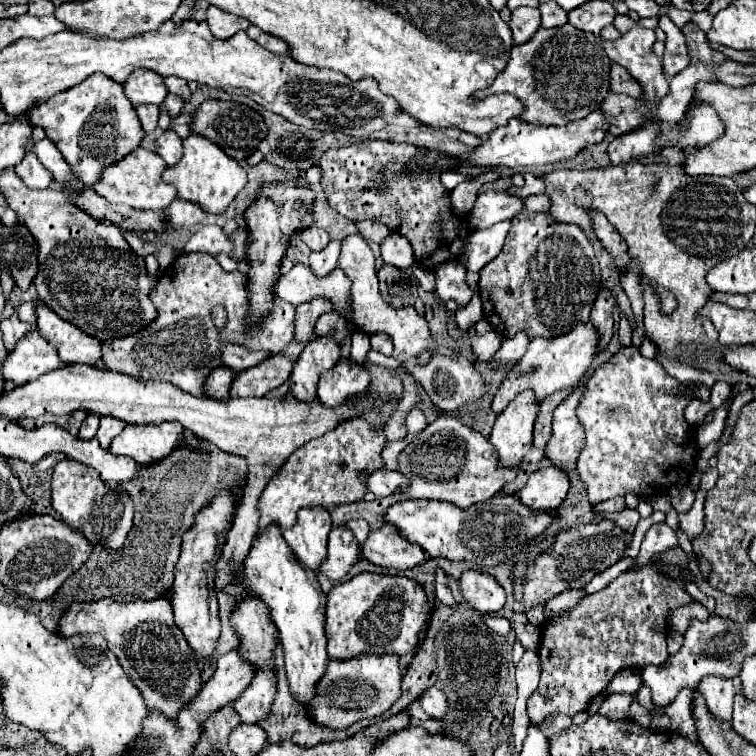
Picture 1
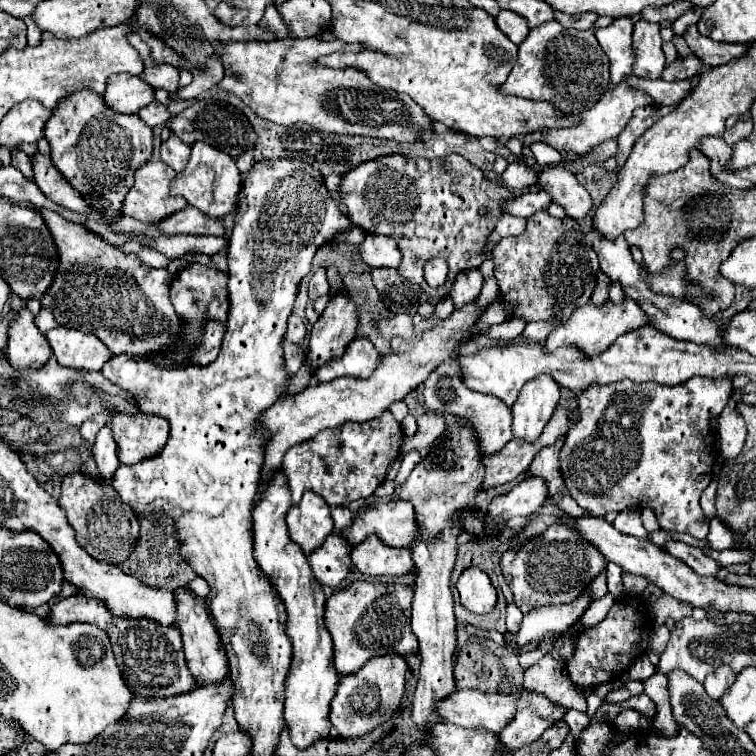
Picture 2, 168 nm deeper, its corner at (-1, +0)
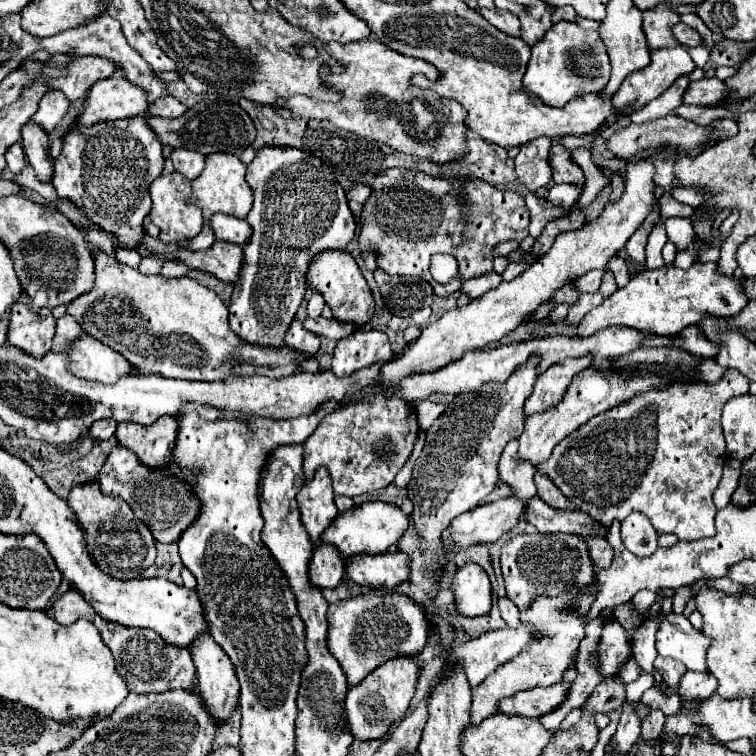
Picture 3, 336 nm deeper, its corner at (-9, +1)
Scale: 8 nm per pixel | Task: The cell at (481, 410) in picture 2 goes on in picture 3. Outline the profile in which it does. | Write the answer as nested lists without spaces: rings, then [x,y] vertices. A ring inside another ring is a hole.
[[[509,441],[507,447],[505,447],[503,453],[501,453],[501,459],[499,459],[499,477],[513,487],[513,493],[515,493],[517,497],[521,497],[521,499],[531,499],[531,497],[537,493],[533,475],[535,475],[535,467],[533,467],[531,463],[527,463],[527,461],[519,461],[519,459],[517,459],[517,441]]]

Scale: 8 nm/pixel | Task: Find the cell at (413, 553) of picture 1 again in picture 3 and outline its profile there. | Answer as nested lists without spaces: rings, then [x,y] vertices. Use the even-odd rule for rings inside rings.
[[[387,551],[381,555],[351,555],[345,559],[345,573],[351,583],[393,589],[409,577],[409,563],[411,559],[401,551]]]

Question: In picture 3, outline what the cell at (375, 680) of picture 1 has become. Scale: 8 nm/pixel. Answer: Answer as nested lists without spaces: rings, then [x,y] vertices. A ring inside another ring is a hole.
[[[397,657],[387,663],[381,663],[359,685],[351,687],[345,697],[345,711],[351,735],[359,741],[381,739],[383,735],[387,735],[387,731],[403,719],[415,695],[417,677],[419,677],[417,661],[413,657]]]

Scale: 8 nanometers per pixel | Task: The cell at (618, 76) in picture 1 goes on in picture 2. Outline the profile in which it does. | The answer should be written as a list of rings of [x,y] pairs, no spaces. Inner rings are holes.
[[[629,76],[627,82],[633,84],[635,88],[645,90],[649,96],[653,96],[653,100],[657,104],[679,104],[693,90],[691,80],[665,82],[661,78],[659,80],[643,80],[643,78],[637,78],[637,76]]]

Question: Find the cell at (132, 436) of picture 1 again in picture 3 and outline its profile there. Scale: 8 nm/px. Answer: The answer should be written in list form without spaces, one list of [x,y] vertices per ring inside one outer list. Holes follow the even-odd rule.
[[[161,417],[153,425],[139,425],[123,421],[117,427],[117,441],[131,449],[145,467],[163,467],[173,451],[177,437],[177,419]]]

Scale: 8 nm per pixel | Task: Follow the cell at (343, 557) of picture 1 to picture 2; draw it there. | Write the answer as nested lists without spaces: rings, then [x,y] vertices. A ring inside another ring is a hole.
[[[329,534],[321,548],[313,550],[309,556],[309,564],[313,570],[313,576],[321,586],[335,588],[353,568],[349,560],[351,546],[341,540],[339,534]]]

